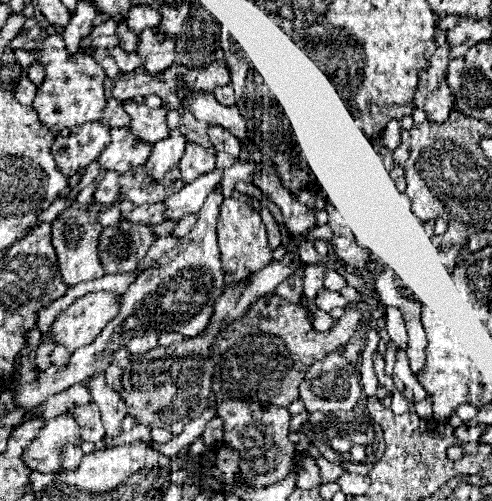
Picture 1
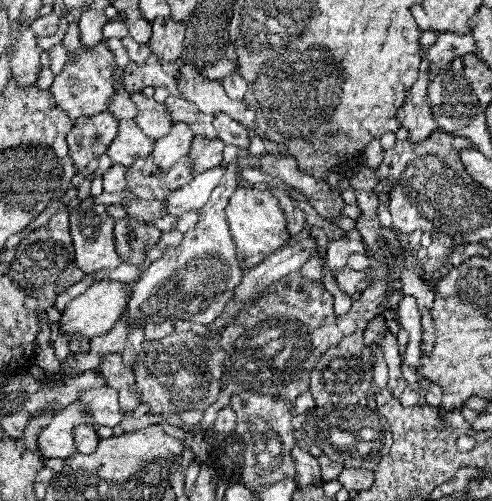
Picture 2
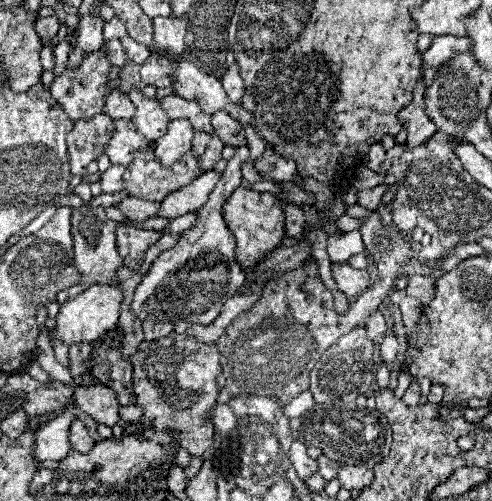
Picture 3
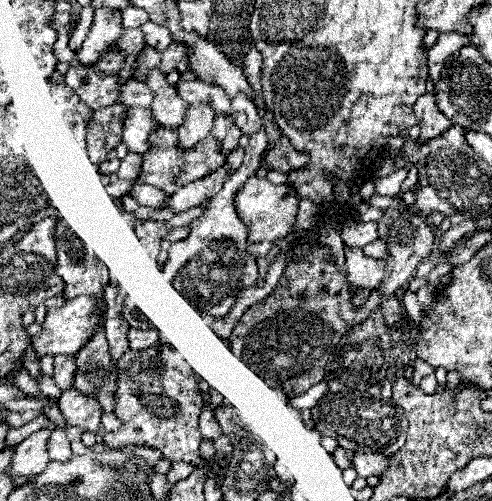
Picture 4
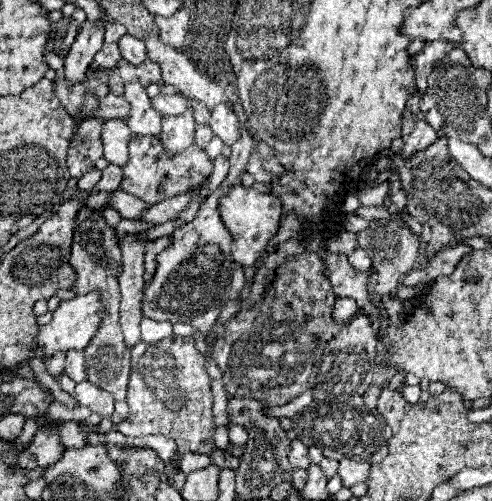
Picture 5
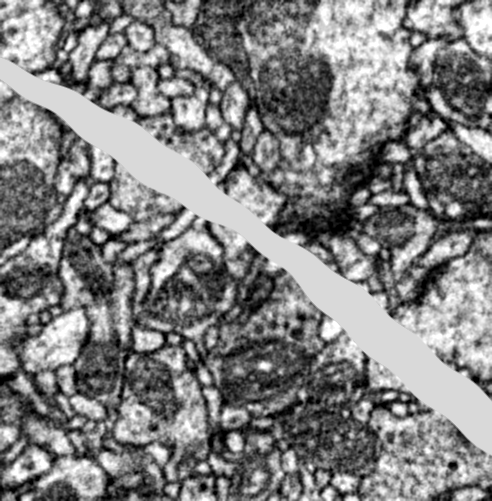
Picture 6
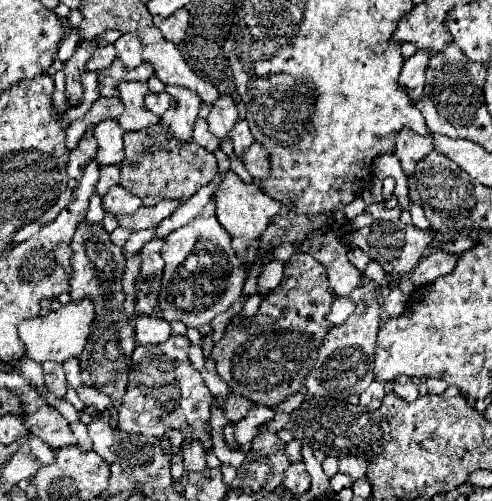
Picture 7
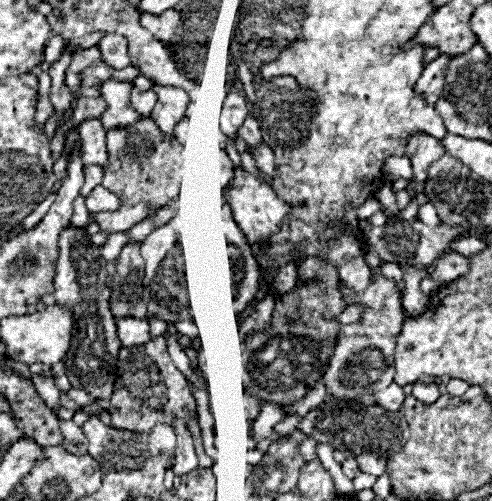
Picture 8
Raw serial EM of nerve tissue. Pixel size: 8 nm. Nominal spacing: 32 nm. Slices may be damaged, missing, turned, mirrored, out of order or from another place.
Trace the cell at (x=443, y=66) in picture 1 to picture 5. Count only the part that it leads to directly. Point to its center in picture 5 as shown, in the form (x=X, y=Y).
(x=418, y=135)

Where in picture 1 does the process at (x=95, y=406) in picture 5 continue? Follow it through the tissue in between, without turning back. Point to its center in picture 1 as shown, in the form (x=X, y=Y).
(x=92, y=430)

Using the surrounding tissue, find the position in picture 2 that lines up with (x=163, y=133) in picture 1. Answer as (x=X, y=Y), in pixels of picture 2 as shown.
(x=169, y=128)

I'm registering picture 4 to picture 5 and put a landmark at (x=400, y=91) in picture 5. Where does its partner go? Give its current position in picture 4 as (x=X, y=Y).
(x=412, y=83)

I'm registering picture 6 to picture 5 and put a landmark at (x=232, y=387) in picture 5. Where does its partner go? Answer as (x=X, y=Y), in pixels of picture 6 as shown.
(x=226, y=396)

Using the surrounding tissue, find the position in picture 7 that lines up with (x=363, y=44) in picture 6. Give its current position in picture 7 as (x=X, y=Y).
(x=354, y=57)

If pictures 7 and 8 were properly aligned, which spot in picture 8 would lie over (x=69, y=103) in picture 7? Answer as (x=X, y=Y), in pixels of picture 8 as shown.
(x=55, y=103)

